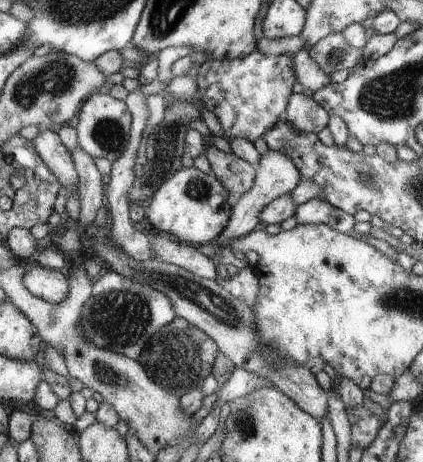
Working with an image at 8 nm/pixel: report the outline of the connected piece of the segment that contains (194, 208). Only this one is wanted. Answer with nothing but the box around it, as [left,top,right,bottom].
[146,166,230,246]

